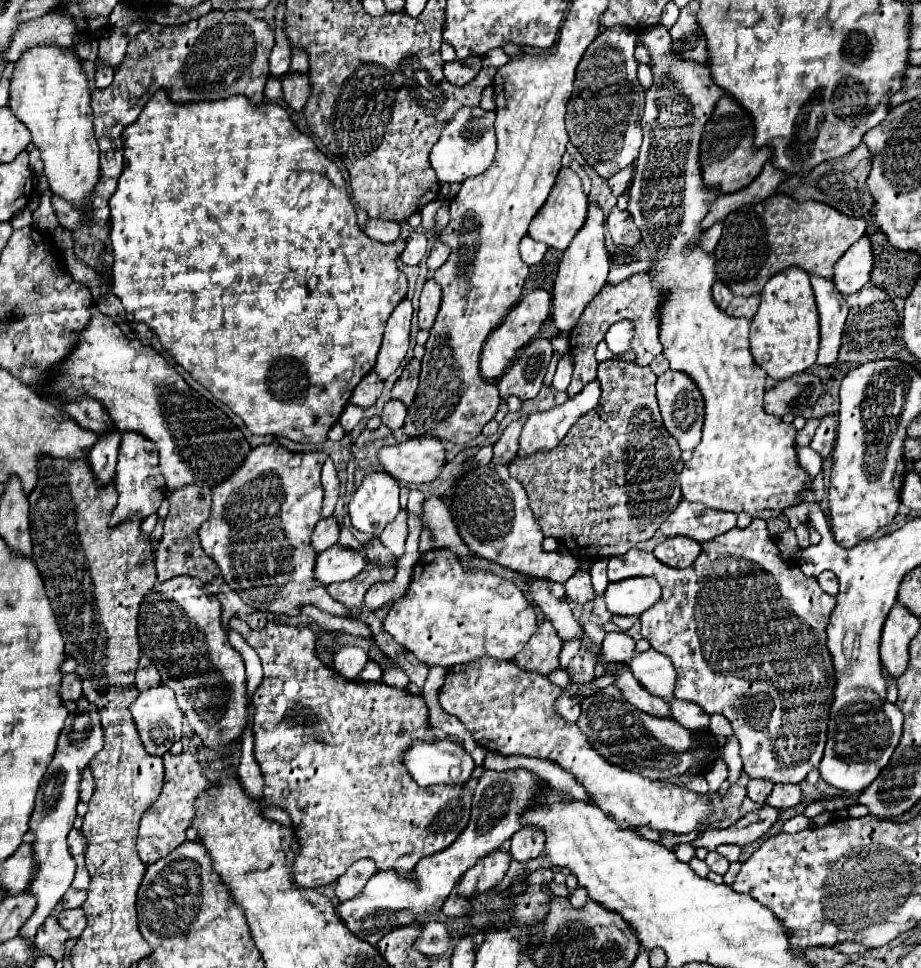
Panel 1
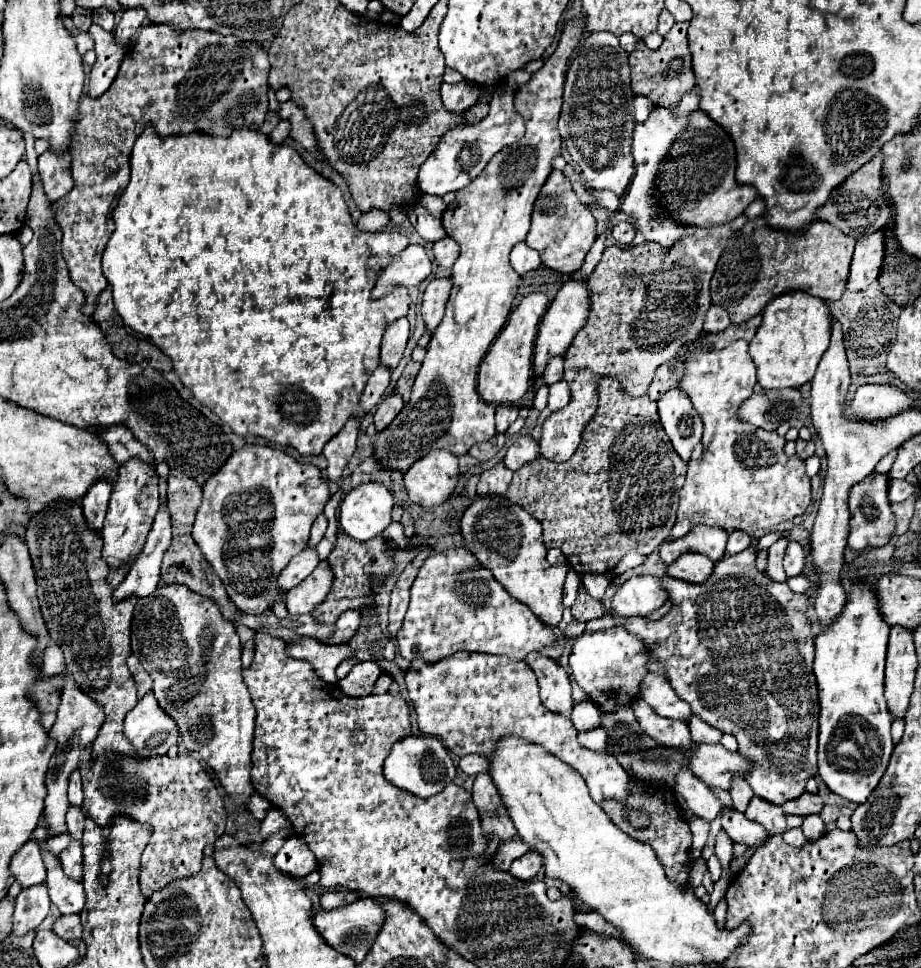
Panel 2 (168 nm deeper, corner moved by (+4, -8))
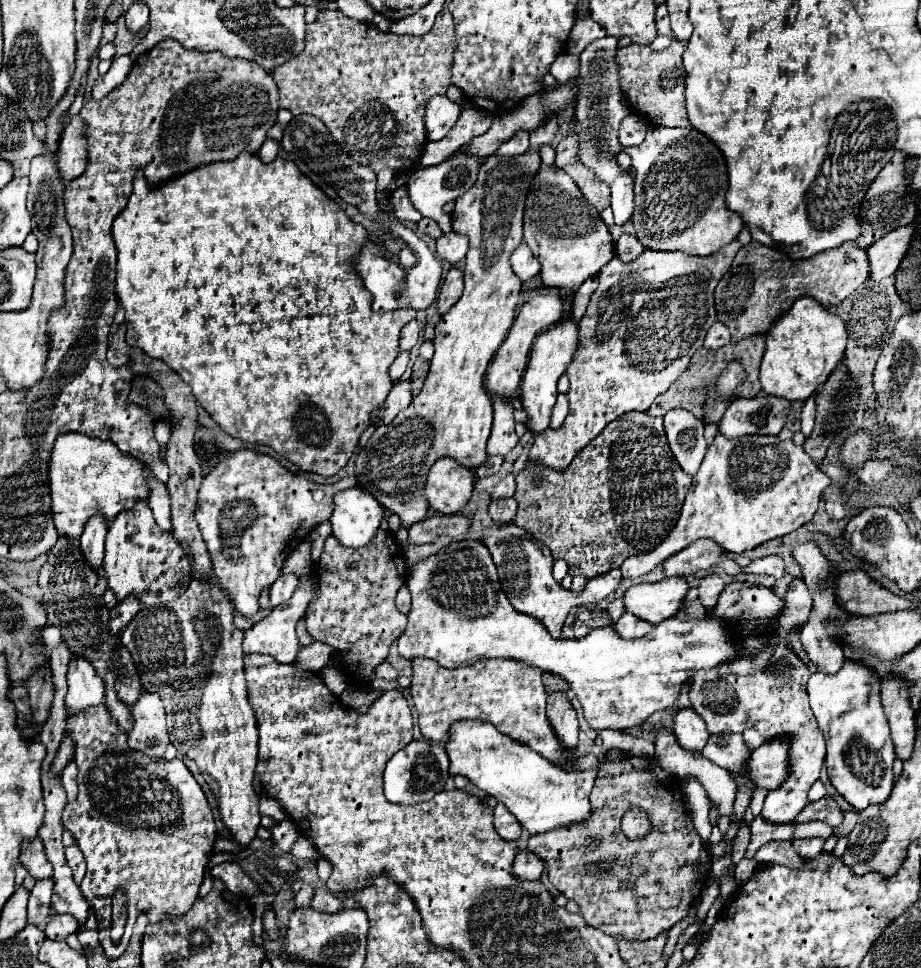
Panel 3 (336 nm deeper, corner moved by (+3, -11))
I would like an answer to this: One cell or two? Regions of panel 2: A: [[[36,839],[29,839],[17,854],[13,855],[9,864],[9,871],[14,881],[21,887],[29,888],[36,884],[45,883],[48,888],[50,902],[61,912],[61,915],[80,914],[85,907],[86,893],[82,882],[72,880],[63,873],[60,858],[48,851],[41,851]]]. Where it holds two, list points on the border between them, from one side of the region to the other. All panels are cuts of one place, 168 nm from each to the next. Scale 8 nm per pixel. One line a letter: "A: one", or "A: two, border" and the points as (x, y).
A: two, border (42, 851), (42, 862), (45, 868), (44, 882)

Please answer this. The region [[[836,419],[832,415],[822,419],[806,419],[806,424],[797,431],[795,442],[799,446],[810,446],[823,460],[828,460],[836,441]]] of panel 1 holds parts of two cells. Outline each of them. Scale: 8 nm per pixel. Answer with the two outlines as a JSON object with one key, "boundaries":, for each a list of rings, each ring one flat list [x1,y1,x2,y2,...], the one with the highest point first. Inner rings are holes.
{"boundaries":[[[832,415,820,419,820,424,818,424,818,428,815,429,815,435,810,445,812,450,815,450,815,452,823,457,824,461,828,460,830,452,833,449,833,444,836,441,835,421,836,419,834,419]],[[806,419,805,426,797,431,796,444,799,446,810,446,818,424,820,424,820,419]]]}

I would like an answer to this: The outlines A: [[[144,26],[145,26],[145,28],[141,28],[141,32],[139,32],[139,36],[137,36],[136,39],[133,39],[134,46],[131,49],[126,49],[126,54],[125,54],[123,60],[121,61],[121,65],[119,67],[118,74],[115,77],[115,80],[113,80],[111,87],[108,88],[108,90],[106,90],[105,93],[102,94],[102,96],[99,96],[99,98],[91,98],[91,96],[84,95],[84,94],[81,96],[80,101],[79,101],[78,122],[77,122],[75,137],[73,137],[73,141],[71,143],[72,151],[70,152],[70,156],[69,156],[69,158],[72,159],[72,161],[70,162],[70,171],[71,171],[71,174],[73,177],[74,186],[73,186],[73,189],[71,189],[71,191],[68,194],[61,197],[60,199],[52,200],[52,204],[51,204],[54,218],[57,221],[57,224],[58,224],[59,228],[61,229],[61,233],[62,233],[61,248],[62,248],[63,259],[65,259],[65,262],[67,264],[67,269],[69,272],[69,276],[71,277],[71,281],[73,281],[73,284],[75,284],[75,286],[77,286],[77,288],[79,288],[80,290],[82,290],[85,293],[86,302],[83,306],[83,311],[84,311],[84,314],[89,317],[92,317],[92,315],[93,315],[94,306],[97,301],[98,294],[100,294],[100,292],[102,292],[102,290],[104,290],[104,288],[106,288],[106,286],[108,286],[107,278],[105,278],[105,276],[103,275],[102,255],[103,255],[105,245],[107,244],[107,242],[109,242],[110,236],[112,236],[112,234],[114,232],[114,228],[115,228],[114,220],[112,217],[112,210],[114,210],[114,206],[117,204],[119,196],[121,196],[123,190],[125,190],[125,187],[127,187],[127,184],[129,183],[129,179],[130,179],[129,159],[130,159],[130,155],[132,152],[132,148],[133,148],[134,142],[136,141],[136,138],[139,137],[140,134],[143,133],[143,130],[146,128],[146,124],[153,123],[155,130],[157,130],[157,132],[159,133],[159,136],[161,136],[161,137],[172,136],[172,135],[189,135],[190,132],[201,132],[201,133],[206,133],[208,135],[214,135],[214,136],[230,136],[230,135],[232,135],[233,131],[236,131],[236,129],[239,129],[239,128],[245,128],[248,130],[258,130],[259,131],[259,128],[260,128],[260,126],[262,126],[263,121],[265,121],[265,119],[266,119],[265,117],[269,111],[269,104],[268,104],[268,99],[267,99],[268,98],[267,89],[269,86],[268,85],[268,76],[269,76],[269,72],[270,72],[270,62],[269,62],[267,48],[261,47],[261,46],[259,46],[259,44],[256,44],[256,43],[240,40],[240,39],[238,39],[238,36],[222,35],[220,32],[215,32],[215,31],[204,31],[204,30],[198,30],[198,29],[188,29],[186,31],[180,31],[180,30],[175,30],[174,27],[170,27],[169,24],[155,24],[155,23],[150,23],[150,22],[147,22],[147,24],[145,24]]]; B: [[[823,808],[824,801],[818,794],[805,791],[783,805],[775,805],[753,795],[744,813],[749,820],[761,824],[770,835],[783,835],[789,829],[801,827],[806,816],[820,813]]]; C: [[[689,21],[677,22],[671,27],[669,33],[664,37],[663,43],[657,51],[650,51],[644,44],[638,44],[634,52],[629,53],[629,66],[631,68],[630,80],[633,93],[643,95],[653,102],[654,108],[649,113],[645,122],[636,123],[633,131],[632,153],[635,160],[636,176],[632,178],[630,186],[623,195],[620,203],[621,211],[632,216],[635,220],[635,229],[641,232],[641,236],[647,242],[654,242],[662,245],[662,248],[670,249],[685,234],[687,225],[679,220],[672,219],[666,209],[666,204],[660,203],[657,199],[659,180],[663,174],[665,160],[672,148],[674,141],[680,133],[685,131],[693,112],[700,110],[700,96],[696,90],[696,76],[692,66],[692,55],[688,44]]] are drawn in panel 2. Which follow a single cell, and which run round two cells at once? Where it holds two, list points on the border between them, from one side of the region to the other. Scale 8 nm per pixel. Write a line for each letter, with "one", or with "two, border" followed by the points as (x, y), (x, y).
A: one
B: two, border (780, 805), (781, 809), (786, 813), (800, 814), (804, 817)
C: two, border (695, 90), (687, 91), (674, 104), (669, 106), (654, 106)

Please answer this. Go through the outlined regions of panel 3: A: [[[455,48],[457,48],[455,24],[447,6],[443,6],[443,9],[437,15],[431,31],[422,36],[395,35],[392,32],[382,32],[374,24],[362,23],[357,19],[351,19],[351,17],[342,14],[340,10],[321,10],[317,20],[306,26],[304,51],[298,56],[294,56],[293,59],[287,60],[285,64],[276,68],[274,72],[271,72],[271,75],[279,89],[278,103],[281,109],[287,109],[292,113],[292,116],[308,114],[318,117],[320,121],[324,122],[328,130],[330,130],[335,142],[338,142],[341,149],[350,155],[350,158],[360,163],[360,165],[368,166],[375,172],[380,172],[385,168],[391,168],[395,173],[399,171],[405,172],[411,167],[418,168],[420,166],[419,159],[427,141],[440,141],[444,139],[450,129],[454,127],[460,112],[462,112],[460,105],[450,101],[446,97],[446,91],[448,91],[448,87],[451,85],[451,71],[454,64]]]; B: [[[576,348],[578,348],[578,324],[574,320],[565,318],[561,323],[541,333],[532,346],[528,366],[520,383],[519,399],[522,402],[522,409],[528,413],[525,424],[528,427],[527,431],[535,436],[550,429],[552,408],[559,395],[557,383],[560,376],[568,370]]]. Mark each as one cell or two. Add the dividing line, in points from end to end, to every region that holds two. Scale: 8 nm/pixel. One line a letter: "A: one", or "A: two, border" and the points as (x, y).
A: two, border (445, 96), (437, 94), (425, 105), (423, 125), (427, 140)
B: one

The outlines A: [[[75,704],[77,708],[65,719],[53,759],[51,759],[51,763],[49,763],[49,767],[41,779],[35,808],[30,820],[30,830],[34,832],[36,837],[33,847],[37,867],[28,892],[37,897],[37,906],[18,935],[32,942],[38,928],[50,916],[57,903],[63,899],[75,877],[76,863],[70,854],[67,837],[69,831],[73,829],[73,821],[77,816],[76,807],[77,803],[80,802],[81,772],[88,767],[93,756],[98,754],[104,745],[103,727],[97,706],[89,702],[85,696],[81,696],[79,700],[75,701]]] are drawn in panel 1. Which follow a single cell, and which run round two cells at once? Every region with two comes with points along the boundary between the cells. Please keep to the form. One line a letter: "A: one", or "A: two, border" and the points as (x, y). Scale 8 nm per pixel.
A: one

